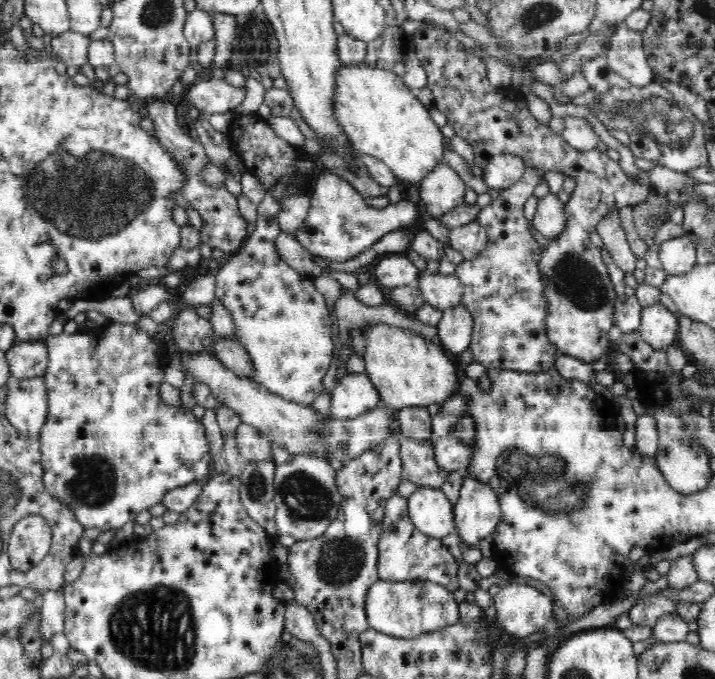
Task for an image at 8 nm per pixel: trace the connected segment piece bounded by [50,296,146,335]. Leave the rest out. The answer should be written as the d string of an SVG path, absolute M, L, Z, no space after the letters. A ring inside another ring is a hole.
M110 296L103 301L98 300L78 300L71 304L71 307L63 312L53 320L50 326L50 333L57 335L63 331L64 324L70 319L82 312L90 310L97 311L106 317L110 322L120 322L125 324L135 323L146 314L134 309L131 302L131 297L123 296L122 298L114 298Z

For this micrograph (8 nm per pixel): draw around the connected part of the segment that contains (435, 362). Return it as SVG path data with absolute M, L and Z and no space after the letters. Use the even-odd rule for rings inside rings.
M372 324L362 332L366 341L365 373L377 388L381 405L400 410L405 407L428 407L446 403L460 386L456 368L441 345L390 324Z

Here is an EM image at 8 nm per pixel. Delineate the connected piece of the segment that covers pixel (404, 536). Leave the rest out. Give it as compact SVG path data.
M398 494L391 496L386 501L385 515L383 518L383 530L379 539L378 566L379 578L384 583L404 582L428 582L441 584L450 592L454 592L460 583L458 580L458 562L450 553L450 550L442 543L441 539L427 536L416 529L415 524L410 520L408 512L408 499Z

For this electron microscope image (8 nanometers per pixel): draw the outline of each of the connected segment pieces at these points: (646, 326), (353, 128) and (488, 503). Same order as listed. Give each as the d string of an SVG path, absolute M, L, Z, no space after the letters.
M662 303L653 304L643 308L638 331L646 344L666 350L678 342L679 316L670 312Z
M341 66L337 77L336 115L340 118L345 132L353 141L354 148L362 154L368 154L382 160L390 170L402 180L412 184L420 184L421 180L436 170L444 162L442 152L446 150L448 138L442 135L440 126L436 125L426 107L416 99L414 91L397 74L380 69L370 69L368 66Z
M472 474L464 478L459 499L453 507L455 529L458 531L461 542L468 547L478 546L481 540L493 535L502 518L497 492L494 492L490 485L478 481L478 478L473 477Z

